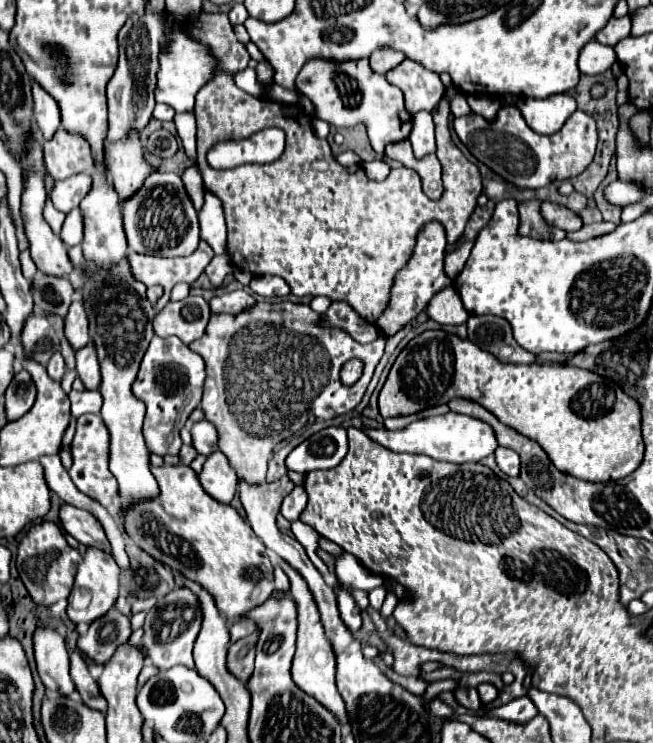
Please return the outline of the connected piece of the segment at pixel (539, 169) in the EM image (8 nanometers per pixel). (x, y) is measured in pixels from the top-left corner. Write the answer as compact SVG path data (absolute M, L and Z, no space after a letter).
M515 105L501 107L495 121L485 121L481 115L471 113L465 117L457 117L453 121L453 127L459 139L469 147L471 155L475 155L491 171L499 173L505 181L523 189L539 189L553 181L571 179L583 173L593 161L597 145L595 121L583 111L575 111L565 121L565 125L549 137L535 133L525 123L521 111Z

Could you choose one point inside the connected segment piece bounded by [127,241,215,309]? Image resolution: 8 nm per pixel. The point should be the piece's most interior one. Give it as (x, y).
(150, 270)

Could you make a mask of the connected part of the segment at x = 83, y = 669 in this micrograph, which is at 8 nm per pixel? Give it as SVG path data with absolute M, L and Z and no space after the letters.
M77 651L71 653L71 679L73 679L77 691L81 693L87 707L97 709L101 713L107 711L107 701L103 699L97 681L91 677L81 653L77 653Z

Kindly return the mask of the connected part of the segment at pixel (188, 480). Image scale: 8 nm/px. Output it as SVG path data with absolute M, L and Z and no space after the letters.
M163 465L163 467L153 467L151 471L161 489L159 499L139 503L139 507L131 507L131 511L127 511L127 515L119 517L119 525L135 541L135 545L139 545L153 559L165 563L173 571L179 571L187 579L201 583L215 597L217 609L223 613L223 617L229 623L243 619L251 609L265 603L271 595L271 589L275 589L273 567L265 553L265 545L253 533L253 529L241 519L237 509L211 499L203 491L203 487L197 479L197 473L187 465L175 465L175 467Z

